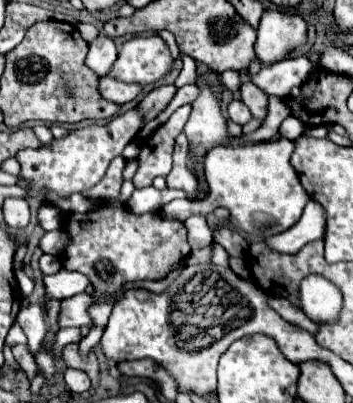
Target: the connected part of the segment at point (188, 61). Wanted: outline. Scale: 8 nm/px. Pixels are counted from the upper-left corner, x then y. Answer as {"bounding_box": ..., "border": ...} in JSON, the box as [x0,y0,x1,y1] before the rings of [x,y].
{"bounding_box":[176,55,196,87],"border":[[[180,55],[180,59],[184,61],[184,67],[176,79],[176,87],[182,87],[186,83],[194,83],[196,81],[196,61],[192,57],[186,57],[186,55]]]}

